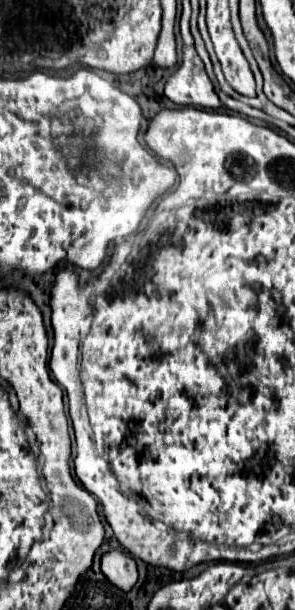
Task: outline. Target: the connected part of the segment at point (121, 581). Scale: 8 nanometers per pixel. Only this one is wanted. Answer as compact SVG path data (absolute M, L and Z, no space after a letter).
M112 548L102 554L102 572L114 586L118 586L124 592L128 592L138 580L134 558L118 548Z

